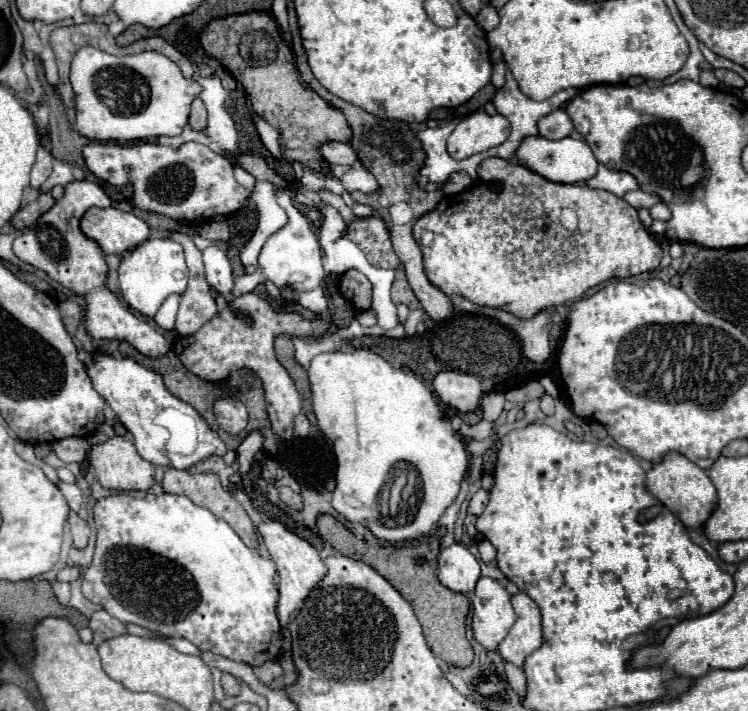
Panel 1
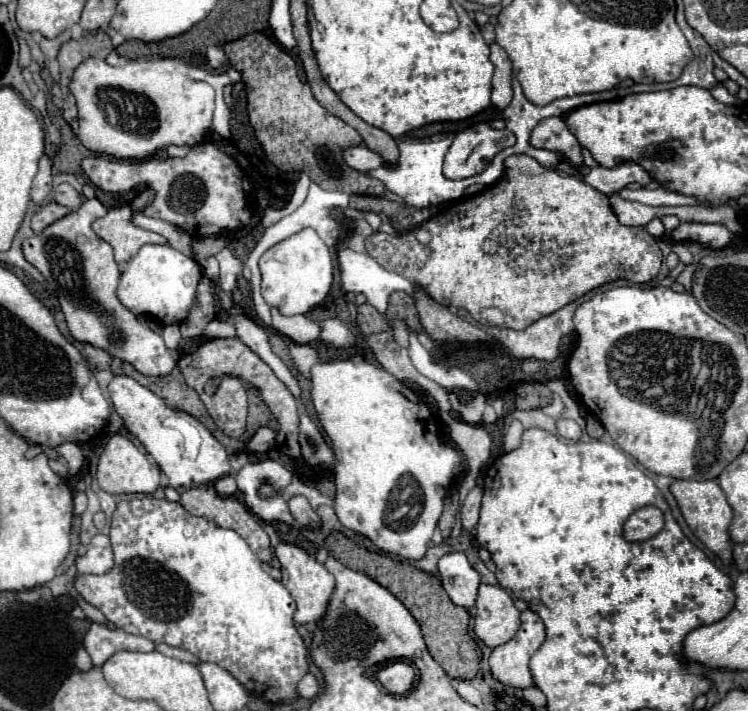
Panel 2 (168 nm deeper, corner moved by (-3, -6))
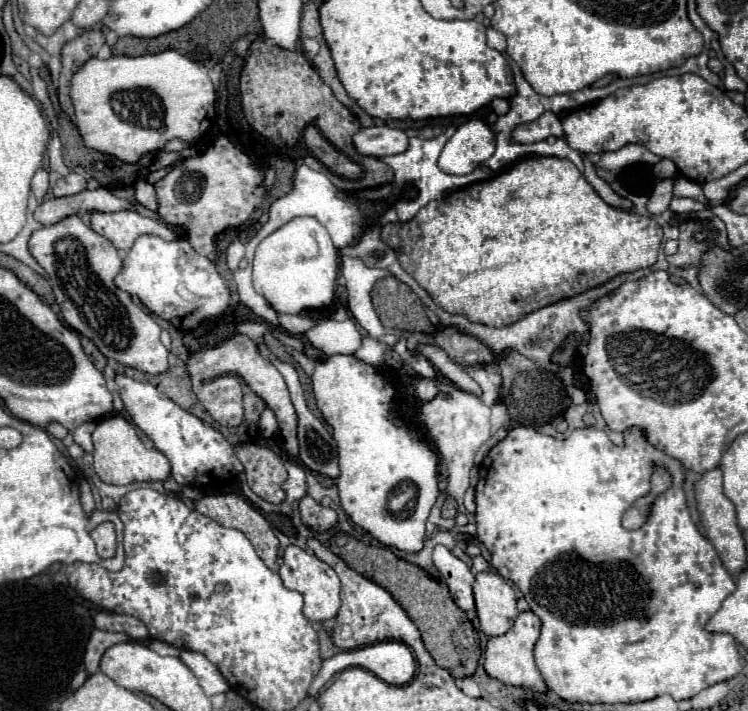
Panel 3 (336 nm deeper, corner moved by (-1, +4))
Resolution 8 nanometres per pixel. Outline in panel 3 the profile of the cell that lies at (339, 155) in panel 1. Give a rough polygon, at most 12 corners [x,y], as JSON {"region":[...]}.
{"region":[[370,126],[354,134],[364,156],[390,156],[408,148],[404,130]]}

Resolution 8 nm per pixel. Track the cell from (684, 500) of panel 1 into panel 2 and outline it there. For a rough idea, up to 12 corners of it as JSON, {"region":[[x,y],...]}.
{"region":[[674,480],[670,492],[694,532],[732,562],[732,508],[712,480]]}

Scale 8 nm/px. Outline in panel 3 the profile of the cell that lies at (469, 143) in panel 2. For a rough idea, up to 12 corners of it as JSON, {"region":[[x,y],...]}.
{"region":[[472,118],[446,142],[438,168],[470,174],[492,156],[492,128]]}

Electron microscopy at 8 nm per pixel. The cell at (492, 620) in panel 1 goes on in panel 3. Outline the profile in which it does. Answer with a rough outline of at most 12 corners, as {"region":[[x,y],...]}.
{"region":[[494,572],[476,574],[480,630],[500,636],[518,608],[514,588]]}

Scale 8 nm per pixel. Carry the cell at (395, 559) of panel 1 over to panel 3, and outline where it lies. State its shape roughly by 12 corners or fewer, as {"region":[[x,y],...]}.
{"region":[[338,532],[328,548],[382,586],[454,678],[480,640],[448,586],[386,546]]}

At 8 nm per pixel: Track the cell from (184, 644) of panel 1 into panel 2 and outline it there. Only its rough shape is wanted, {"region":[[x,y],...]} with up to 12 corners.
{"region":[[94,622],[84,646],[94,666],[118,650],[154,652],[148,638]]}

